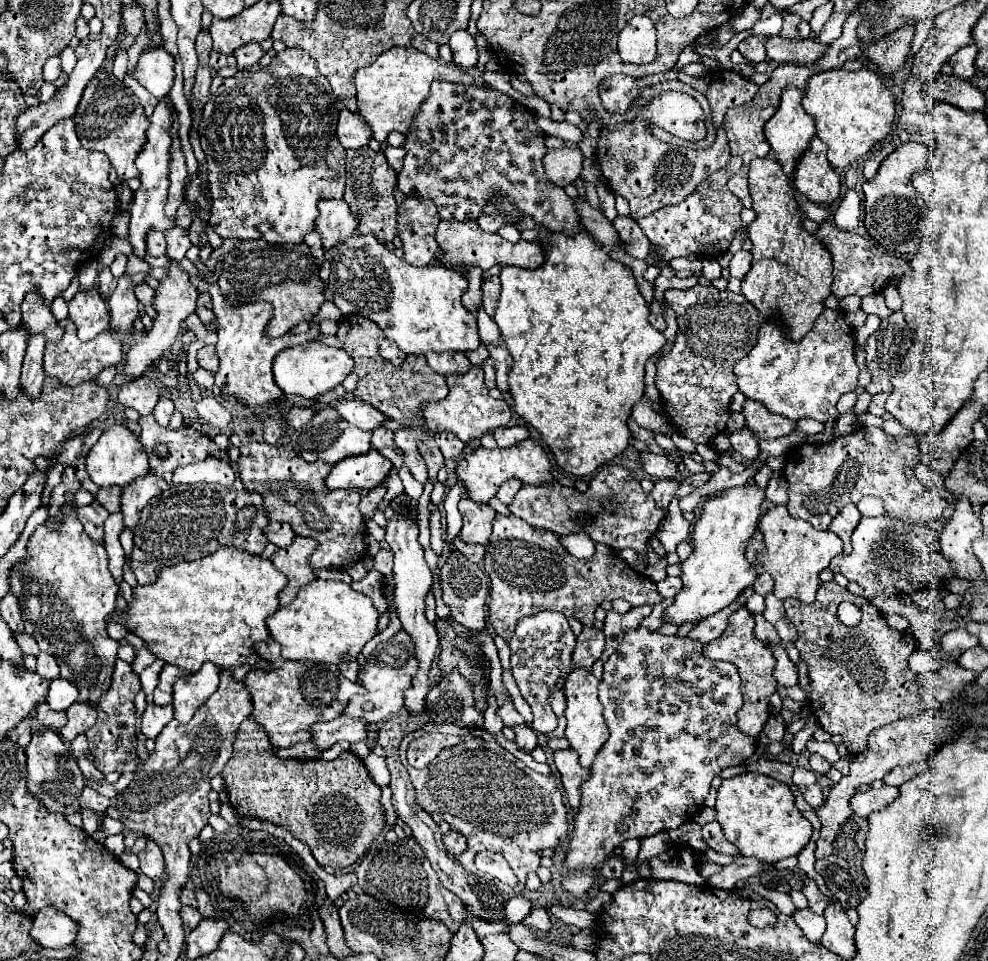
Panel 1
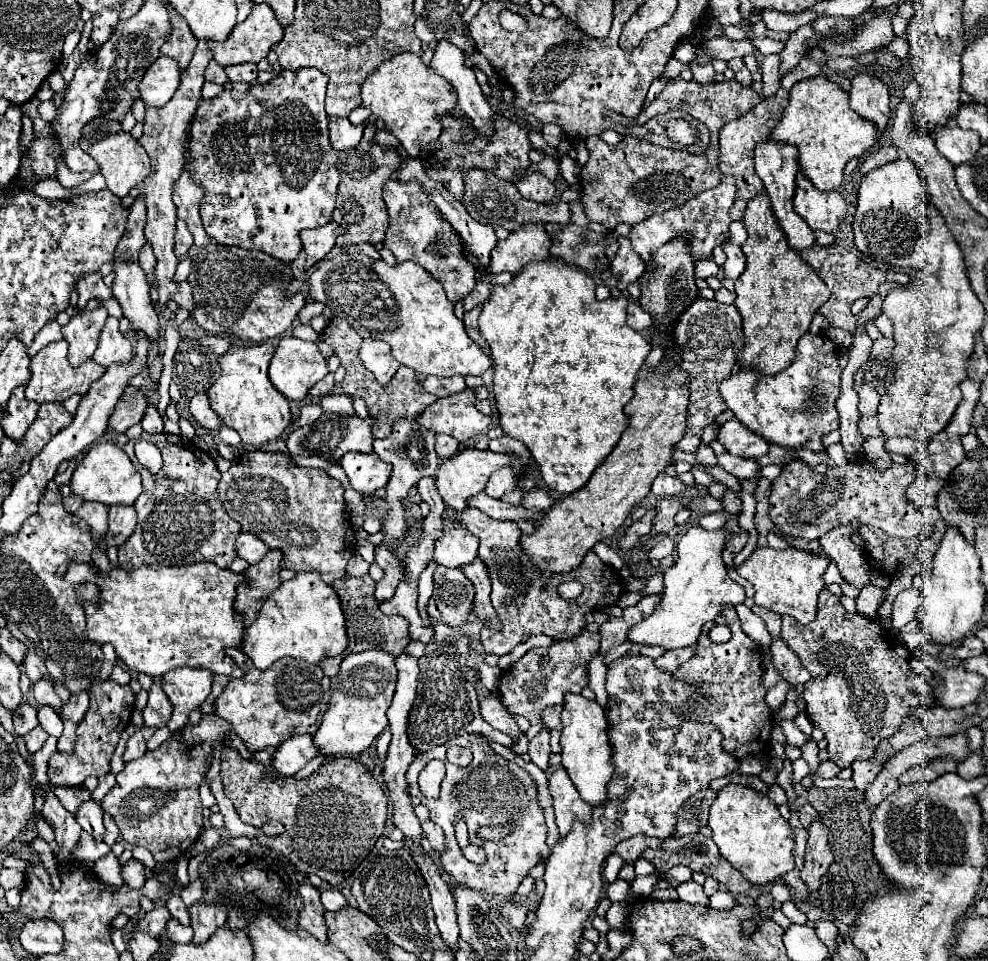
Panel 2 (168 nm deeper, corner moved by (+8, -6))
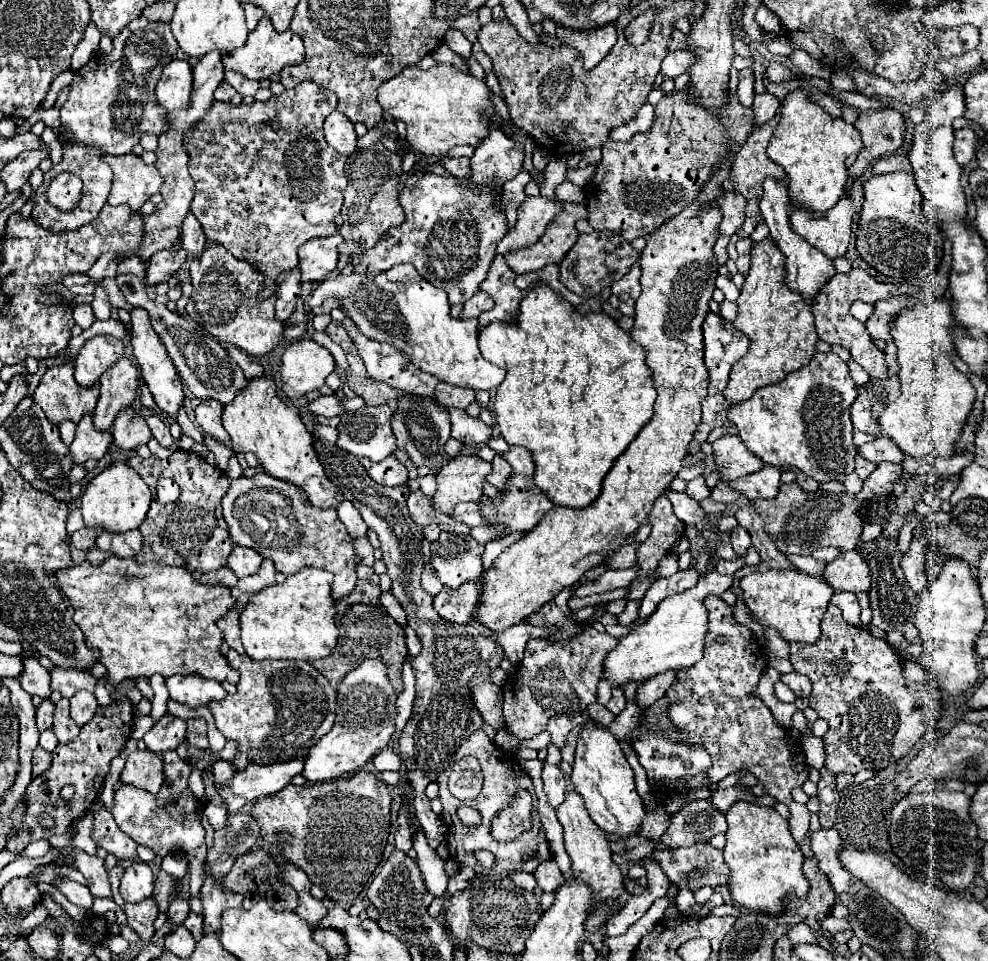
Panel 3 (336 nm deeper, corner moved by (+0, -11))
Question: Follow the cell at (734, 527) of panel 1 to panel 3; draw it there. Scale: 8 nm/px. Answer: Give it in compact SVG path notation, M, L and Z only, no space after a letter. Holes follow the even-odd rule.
M701 548L695 552L695 568L701 572L699 582L681 592L665 598L657 610L643 622L635 626L627 636L623 636L615 650L611 650L603 660L603 674L611 686L625 688L629 682L647 682L667 670L691 668L703 656L703 638L707 634L707 610L703 608L703 598L709 594L721 594L731 588L733 576L723 576L717 570L705 574L705 564L713 558L713 550Z

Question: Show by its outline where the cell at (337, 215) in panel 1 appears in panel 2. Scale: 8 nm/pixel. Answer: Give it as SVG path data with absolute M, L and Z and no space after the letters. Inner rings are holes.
M329 221L327 225L315 227L315 229L307 229L301 231L301 241L303 241L303 249L307 251L307 261L305 267L313 267L317 261L321 261L333 247L335 247L335 239L343 235L343 229Z

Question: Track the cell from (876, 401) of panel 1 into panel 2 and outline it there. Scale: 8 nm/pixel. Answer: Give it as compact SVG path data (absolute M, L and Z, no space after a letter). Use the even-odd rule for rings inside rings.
M869 415L869 417L861 417L859 419L859 431L865 439L871 439L871 437L879 437L881 431L879 431L879 419L877 415Z

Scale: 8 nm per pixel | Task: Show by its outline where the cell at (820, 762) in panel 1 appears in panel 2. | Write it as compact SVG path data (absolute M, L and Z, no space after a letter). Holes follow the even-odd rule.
M827 759L827 761L819 763L819 767L815 769L815 775L817 775L817 777L827 777L827 779L831 779L831 777L835 777L839 771L841 771L841 769L839 769L833 761Z

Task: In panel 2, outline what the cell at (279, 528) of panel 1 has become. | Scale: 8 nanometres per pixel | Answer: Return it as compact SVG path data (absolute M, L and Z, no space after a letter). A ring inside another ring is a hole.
M241 533L235 547L237 547L237 555L249 561L251 565L259 563L269 553L269 547L257 535L251 535L251 533Z

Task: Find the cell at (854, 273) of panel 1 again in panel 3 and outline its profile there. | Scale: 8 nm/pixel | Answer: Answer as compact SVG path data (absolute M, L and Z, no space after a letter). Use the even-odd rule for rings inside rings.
M853 268L849 274L835 274L833 280L827 284L827 288L823 288L823 292L817 296L815 304L811 304L811 310L815 314L815 326L817 326L817 334L821 340L825 340L827 344L839 344L843 348L847 348L853 356L853 360L857 364L863 366L863 370L877 380L885 380L887 378L887 366L885 366L885 358L883 352L875 346L873 338L869 336L865 324L857 322L855 318L851 318L849 314L849 306L855 300L863 300L863 302L879 302L879 300L887 300L893 296L901 296L903 288L901 286L893 286L893 284L883 284L877 282L873 276L869 276L865 270L861 268Z

